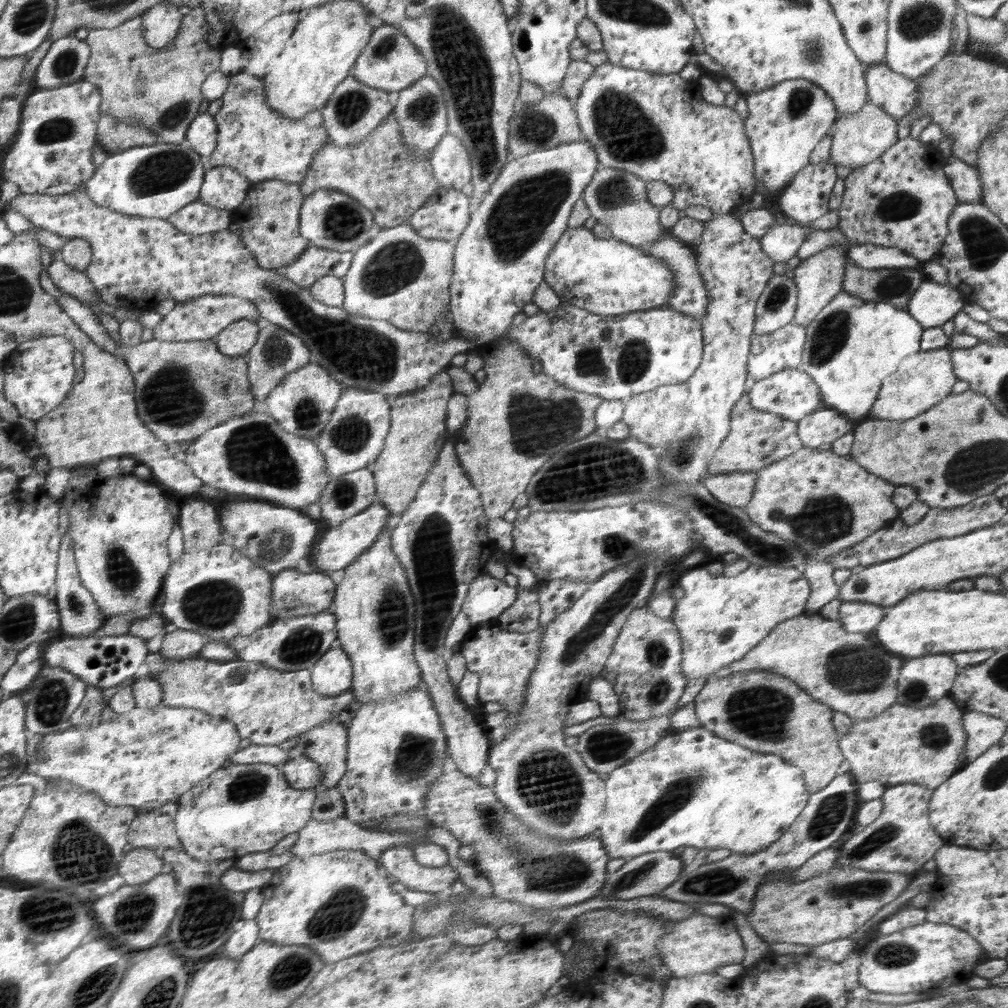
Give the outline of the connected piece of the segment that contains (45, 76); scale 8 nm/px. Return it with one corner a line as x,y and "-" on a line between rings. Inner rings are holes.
75,36
57,40
36,73
36,87
61,88
84,80
92,58
90,43

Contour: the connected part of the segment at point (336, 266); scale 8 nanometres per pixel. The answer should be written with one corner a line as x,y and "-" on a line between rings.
310,244
298,261
275,270
296,285
309,287
328,275
346,277
354,258
355,251
323,249

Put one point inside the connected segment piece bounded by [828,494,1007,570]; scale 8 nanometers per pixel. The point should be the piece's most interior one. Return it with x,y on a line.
886,544

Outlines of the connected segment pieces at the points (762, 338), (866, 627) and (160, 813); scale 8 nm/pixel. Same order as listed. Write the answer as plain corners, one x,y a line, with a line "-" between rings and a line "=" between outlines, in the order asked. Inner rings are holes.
794,322
770,332
751,337
751,356
747,370
746,388
772,373
796,369
802,360
806,342
806,327
=
841,601
838,620
851,632
870,632
884,618
884,610
878,604
=
172,801
154,811
140,813
133,822
129,841
133,848
153,848
165,846
167,849
182,847
177,831
176,817
179,813
179,801

